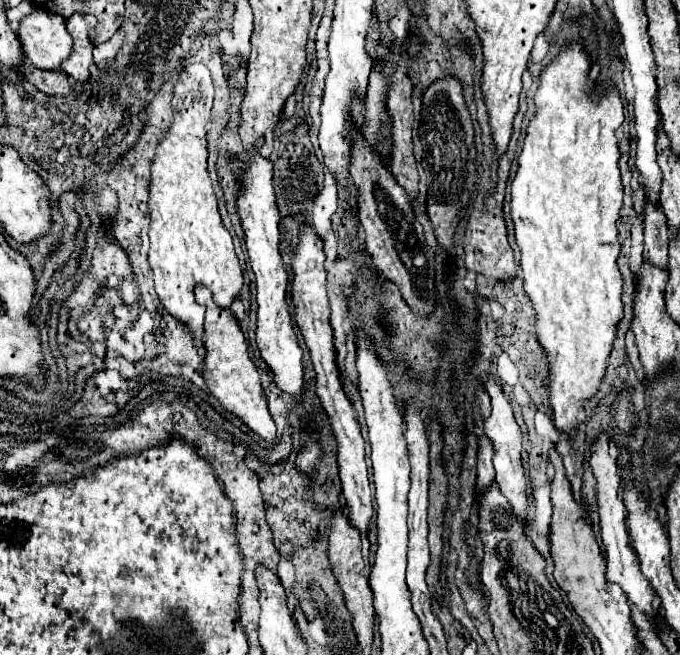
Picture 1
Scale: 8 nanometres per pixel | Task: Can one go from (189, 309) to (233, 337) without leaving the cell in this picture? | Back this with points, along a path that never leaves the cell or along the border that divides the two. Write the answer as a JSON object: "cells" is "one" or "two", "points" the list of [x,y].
{"cells":"two","points":[[203,346],[205,339],[205,309],[203,305],[196,301],[194,289],[198,285],[206,286],[211,291],[213,300],[219,308],[231,309]]}

